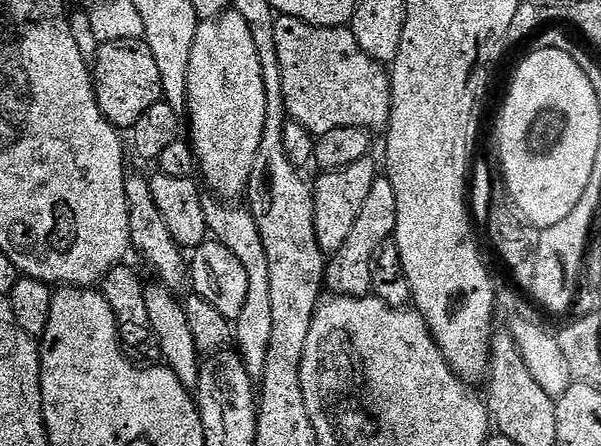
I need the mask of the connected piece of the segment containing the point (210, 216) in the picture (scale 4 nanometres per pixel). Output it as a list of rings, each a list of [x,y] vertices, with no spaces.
[[[204,196],[203,208],[208,232],[212,238],[223,245],[245,266],[249,277],[248,296],[241,315],[235,321],[235,345],[238,349],[246,371],[251,379],[262,380],[265,361],[268,357],[269,343],[273,335],[273,309],[269,288],[269,261],[265,254],[264,242],[261,241],[260,230],[257,229],[256,219],[252,217],[250,208],[233,203],[226,203],[212,196]]]

